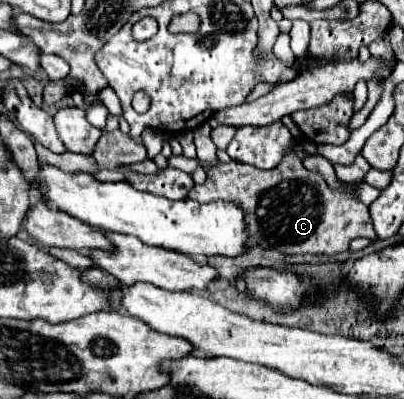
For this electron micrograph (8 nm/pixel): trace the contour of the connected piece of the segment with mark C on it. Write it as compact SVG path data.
M286 151L286 159L270 171L248 167L238 161L218 161L212 167L202 163L202 167L206 171L206 181L194 185L188 197L198 203L218 199L240 203L254 243L264 249L274 249L284 255L336 255L348 251L348 243L356 237L376 239L368 207L352 193L350 183L332 189L320 173L304 169L302 159L294 155L294 151Z

